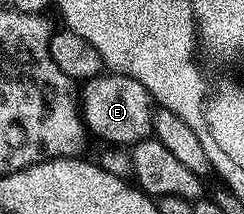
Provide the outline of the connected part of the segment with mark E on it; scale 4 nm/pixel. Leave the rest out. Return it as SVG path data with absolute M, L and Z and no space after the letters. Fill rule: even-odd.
M101 72L87 79L78 94L80 117L89 135L97 134L101 143L131 148L152 132L152 95L128 74Z

